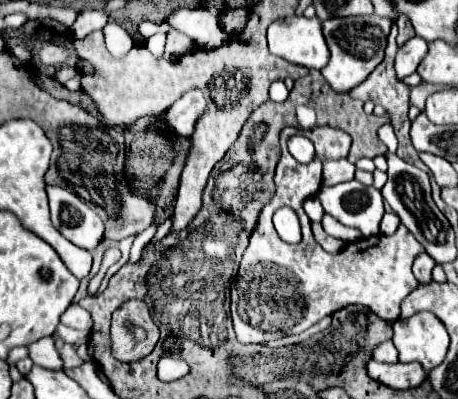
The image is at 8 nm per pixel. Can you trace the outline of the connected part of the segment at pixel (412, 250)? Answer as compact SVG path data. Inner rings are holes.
M288 126L280 132L280 144L282 144L282 158L276 166L276 176L274 176L276 194L270 200L270 204L264 206L264 210L258 218L258 224L250 236L250 244L242 256L238 276L232 284L234 290L230 292L232 294L232 320L234 320L234 330L236 330L238 340L244 344L262 344L266 340L276 340L276 338L284 338L290 334L298 334L298 332L310 328L312 324L316 324L318 320L322 320L324 316L332 314L334 310L344 308L346 304L364 304L364 306L370 306L384 320L398 320L402 300L418 286L418 282L412 274L412 262L420 252L424 252L424 246L406 230L404 224L400 224L392 236L378 234L378 236L370 236L370 238L360 238L358 242L348 242L344 246L344 250L340 250L338 254L328 254L314 240L312 230L310 230L310 218L302 212L302 202L320 190L322 164L330 158L344 158L348 154L350 136L344 130L328 128L328 126L316 126L312 130ZM294 134L302 134L308 140L312 140L312 144L316 148L316 156L310 164L300 164L290 156L290 152L286 148L286 140ZM282 206L294 208L300 218L300 226L302 226L302 242L300 244L282 242L272 226L272 214Z

